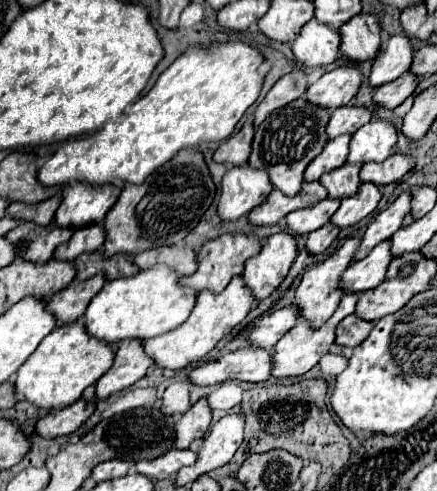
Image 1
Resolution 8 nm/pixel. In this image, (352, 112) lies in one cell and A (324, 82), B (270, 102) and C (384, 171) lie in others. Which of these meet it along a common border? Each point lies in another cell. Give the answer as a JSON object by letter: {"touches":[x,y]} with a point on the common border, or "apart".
{"A":{"touches":[341,106]},"B":"apart","C":"apart"}

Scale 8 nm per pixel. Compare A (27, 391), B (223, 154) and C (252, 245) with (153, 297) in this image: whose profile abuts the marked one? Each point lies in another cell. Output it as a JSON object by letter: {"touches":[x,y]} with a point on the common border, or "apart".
{"A":{"touches":[93,337]},"B":"apart","C":{"touches":[186,286]}}

